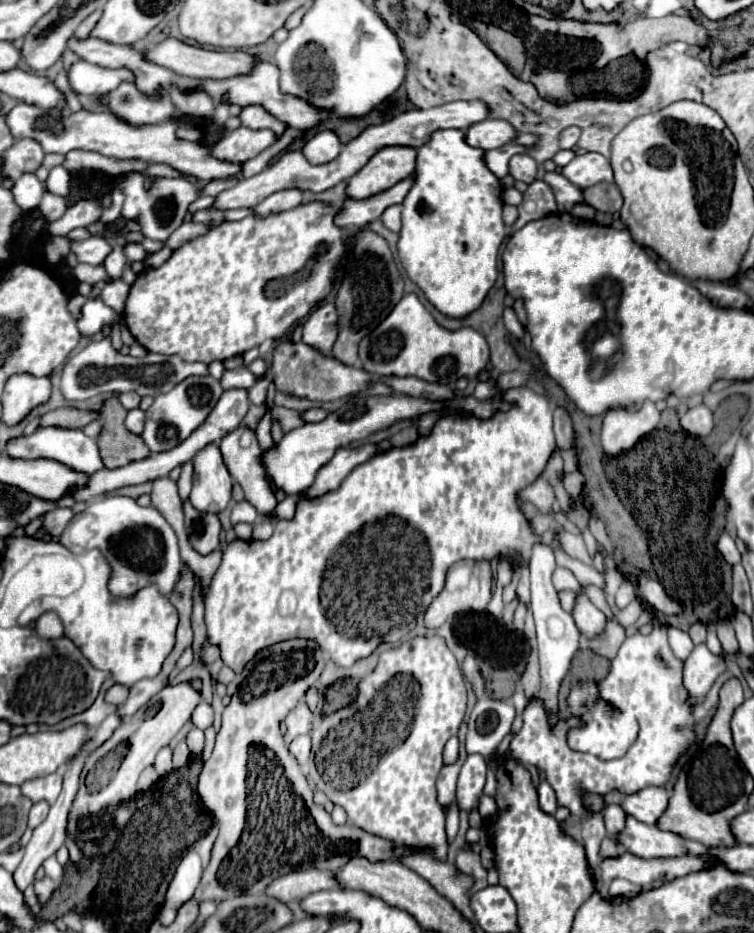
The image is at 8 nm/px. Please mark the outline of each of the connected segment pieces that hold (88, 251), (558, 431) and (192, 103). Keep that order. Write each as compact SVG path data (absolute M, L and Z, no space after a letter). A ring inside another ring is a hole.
M89 237L83 241L75 241L75 239L67 239L71 251L75 253L79 263L89 263L89 265L99 265L103 263L103 259L109 255L111 245L101 239L101 237Z
M555 407L553 413L553 427L555 427L555 437L557 437L557 447L561 449L571 449L575 441L575 431L573 431L573 421L567 409Z
M177 87L171 89L171 99L175 107L187 115L197 115L197 117L213 117L215 113L215 103L213 99L203 91L203 89L191 89L191 91L181 91Z

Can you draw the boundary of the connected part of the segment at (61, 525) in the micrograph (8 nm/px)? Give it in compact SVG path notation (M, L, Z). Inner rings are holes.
M57 507L57 509L53 509L53 511L49 511L45 515L45 523L43 525L51 535L59 537L65 531L69 521L71 521L71 509L69 507Z

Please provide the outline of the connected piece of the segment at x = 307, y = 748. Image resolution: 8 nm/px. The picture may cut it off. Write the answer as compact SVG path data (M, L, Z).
M301 735L297 739L291 741L289 751L295 755L295 759L303 765L309 761L309 753L311 753L311 737L309 735Z

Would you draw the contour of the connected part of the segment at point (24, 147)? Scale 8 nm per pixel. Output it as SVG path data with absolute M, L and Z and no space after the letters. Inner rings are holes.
M19 139L15 145L3 153L5 173L11 179L19 179L23 173L35 173L45 157L41 143L35 139Z

